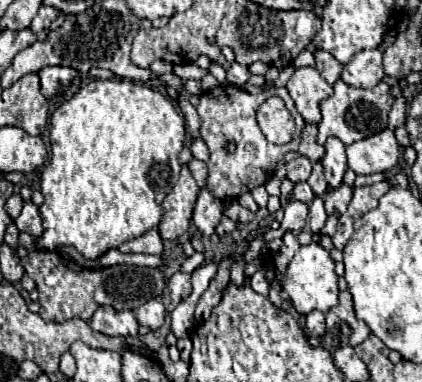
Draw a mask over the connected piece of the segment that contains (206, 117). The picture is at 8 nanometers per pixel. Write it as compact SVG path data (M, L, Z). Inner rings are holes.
M218 85L218 87L202 93L200 105L198 105L198 115L202 121L200 135L210 151L210 159L206 163L208 165L208 191L218 199L232 199L232 197L238 197L246 191L252 191L258 185L264 185L274 175L276 163L284 157L284 153L298 149L300 133L304 129L304 119L296 111L294 101L290 99L290 95L284 87L282 89L276 87L270 91L262 91L262 93L248 93L248 91L234 87L234 85ZM272 95L282 97L282 101L286 103L286 107L290 109L290 113L296 121L294 139L282 147L266 141L266 137L262 135L258 123L256 123L256 109L260 107L260 103L264 103ZM226 141L236 143L234 153L226 153L226 149L224 149Z

